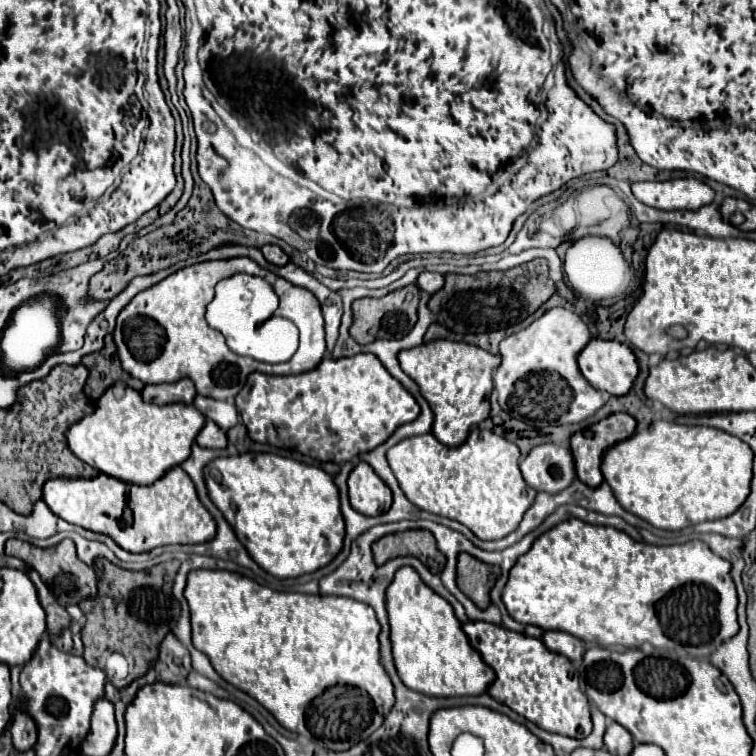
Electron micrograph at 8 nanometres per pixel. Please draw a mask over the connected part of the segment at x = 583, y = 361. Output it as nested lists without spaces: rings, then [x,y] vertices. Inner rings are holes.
[[[599,337],[587,343],[577,363],[595,389],[611,395],[625,395],[639,373],[637,359],[627,345]]]

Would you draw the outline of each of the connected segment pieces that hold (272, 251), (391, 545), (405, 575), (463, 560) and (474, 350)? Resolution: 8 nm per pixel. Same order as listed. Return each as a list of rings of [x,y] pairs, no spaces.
[[[263,245],[261,247],[263,251],[263,257],[269,261],[269,263],[275,263],[275,265],[285,265],[289,261],[289,257],[283,253],[281,247],[277,245]]]
[[[425,529],[391,533],[373,543],[373,557],[377,565],[399,555],[417,557],[431,573],[441,573],[445,565],[445,555],[437,549],[435,537]]]
[[[401,567],[387,589],[391,653],[401,681],[423,695],[463,697],[481,695],[495,679],[493,669],[469,645],[453,607],[429,589],[413,567]]]
[[[459,553],[457,585],[479,609],[489,607],[489,591],[499,575],[501,569],[497,565],[487,565],[469,553]]]
[[[437,339],[423,343],[415,349],[399,353],[401,369],[419,385],[421,395],[435,413],[433,435],[447,447],[461,445],[469,429],[489,415],[489,395],[493,389],[491,373],[499,365],[499,357],[491,355],[475,345]]]

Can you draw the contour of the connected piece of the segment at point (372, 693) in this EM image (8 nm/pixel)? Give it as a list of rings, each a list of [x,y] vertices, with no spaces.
[[[197,569],[187,577],[185,599],[191,613],[193,645],[209,657],[213,669],[231,685],[257,699],[281,727],[319,743],[345,751],[377,731],[395,703],[389,675],[379,663],[379,623],[375,611],[351,597],[279,593],[239,573]]]

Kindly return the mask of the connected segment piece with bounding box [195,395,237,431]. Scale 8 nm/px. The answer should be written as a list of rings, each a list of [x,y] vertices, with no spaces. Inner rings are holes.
[[[197,395],[195,397],[195,407],[207,419],[213,419],[223,431],[231,429],[237,423],[237,409],[233,405],[229,405],[227,401],[217,401],[217,399],[209,399],[209,397]]]

